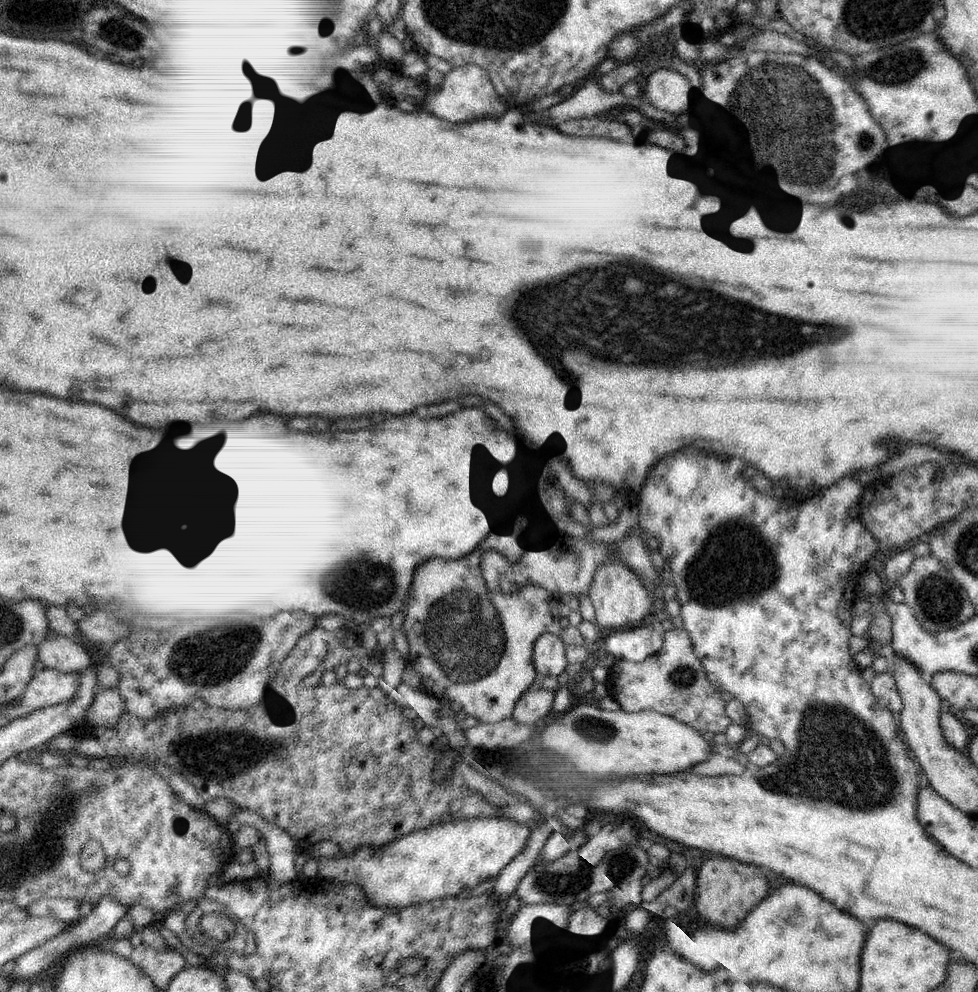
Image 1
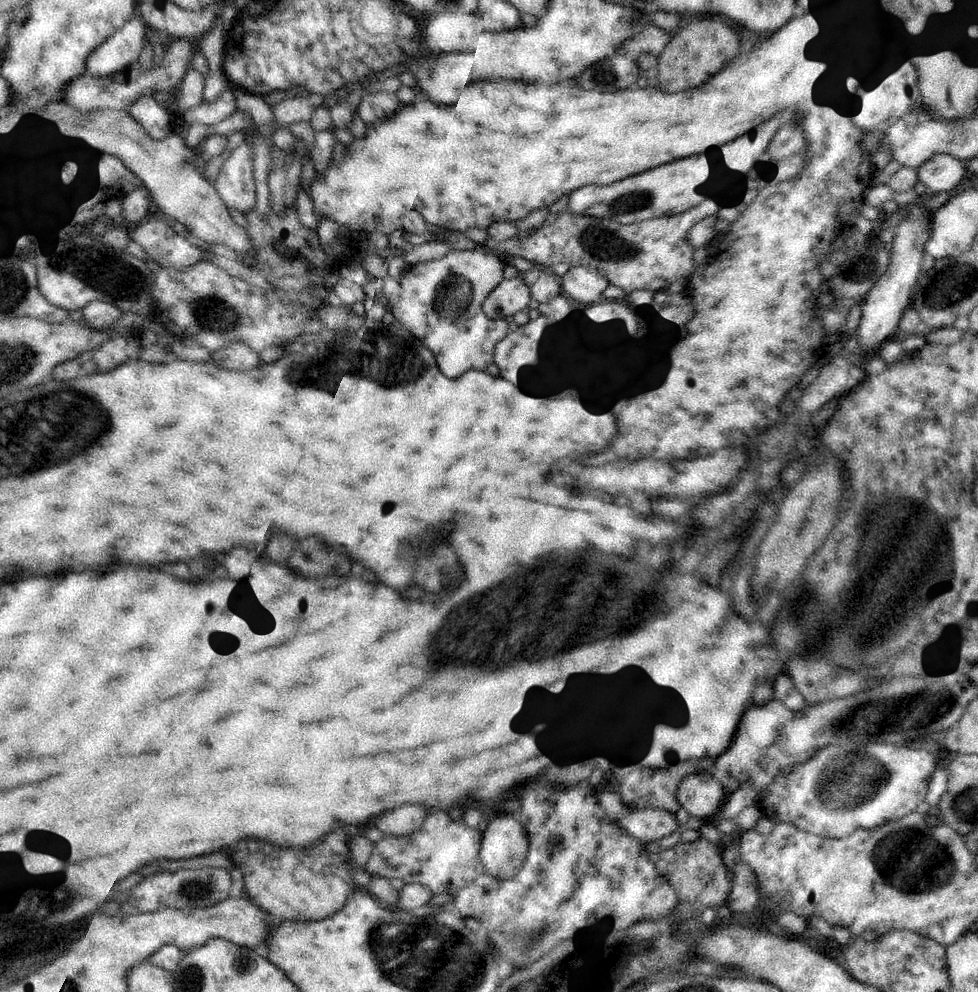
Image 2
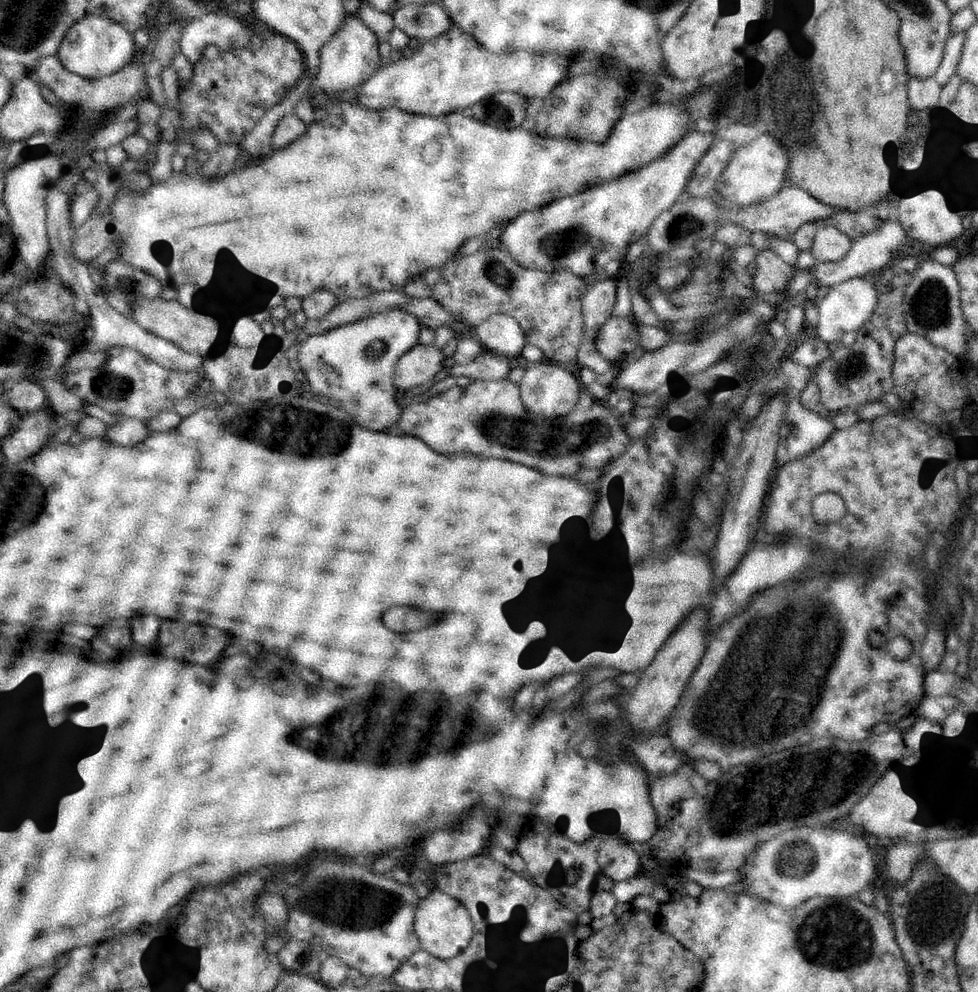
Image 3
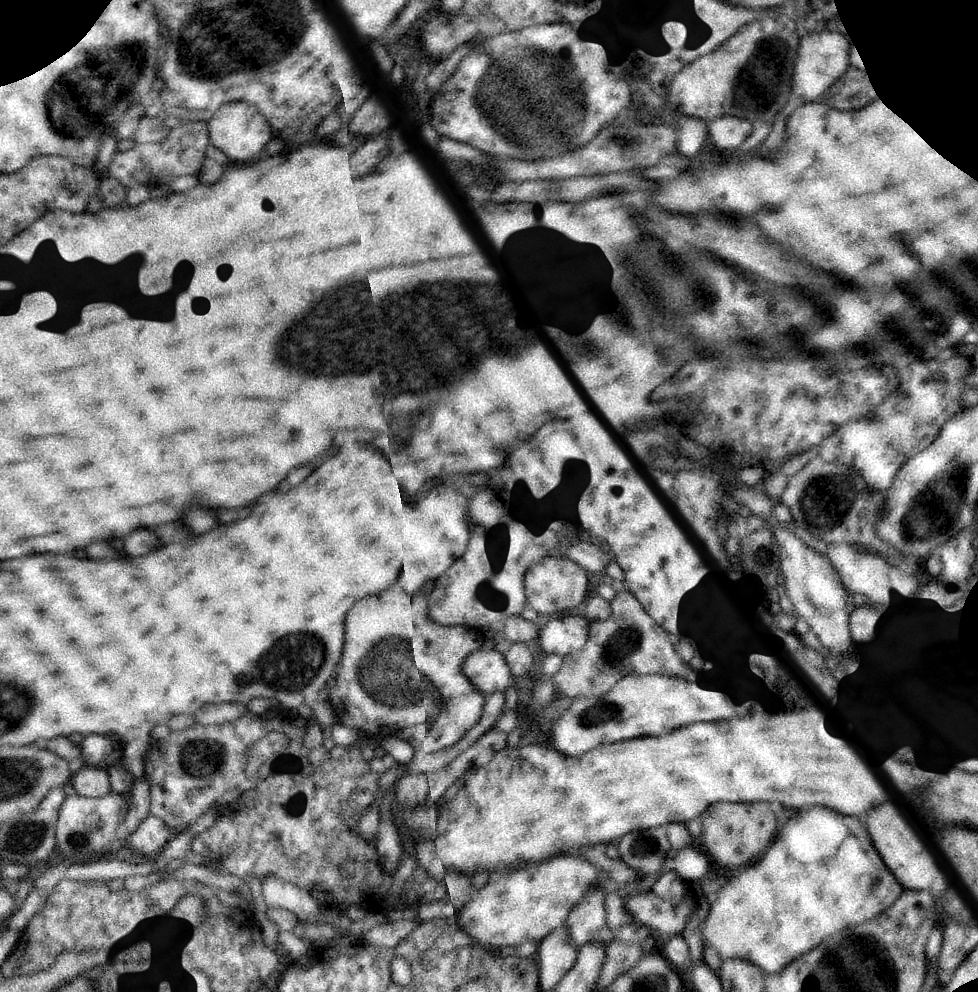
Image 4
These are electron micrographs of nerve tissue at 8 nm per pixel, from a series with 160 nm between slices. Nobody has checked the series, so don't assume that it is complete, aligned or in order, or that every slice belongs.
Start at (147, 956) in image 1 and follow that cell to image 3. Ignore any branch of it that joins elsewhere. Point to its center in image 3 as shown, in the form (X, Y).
(112, 92)

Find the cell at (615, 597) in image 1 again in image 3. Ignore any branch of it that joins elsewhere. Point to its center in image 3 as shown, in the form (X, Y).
(548, 390)

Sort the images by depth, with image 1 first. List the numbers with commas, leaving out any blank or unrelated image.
1, 4, 2, 3

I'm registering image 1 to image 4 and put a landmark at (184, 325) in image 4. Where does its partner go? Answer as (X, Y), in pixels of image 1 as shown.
(356, 234)

